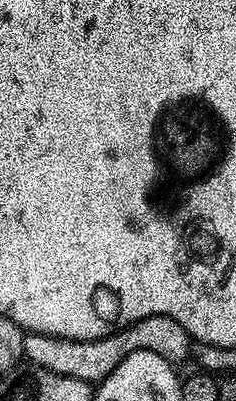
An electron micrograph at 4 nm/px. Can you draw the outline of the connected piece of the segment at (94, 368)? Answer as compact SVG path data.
M151 316L99 340L67 340L50 334L26 333L24 357L33 354L33 359L28 365L37 370L46 370L59 376L71 376L75 380L99 384L107 377L105 370L115 372L115 368L119 368L119 364L123 364L127 356L131 356L131 352L161 350L159 356L163 356L163 360L167 360L170 364L178 364L177 362L183 361L188 356L189 346L191 347L189 333L178 322L167 316Z

